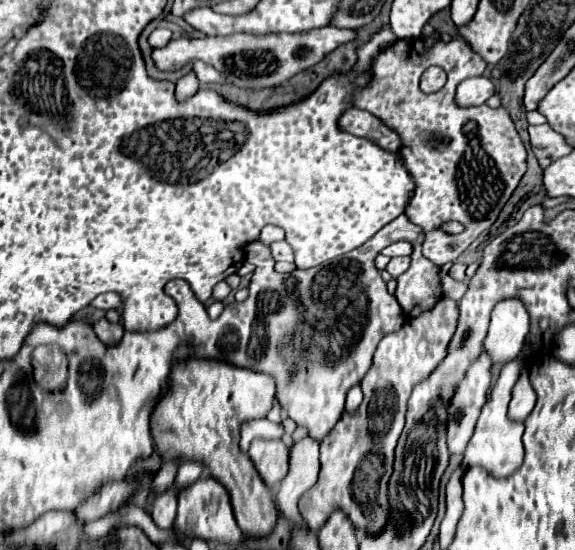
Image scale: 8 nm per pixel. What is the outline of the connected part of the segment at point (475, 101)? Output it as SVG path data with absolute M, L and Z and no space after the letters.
M476 76L466 78L460 82L456 90L456 104L458 106L480 106L494 94L494 84L488 76Z

